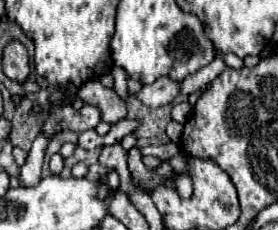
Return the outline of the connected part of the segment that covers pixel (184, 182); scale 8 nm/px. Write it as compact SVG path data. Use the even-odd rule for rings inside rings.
M176 176L176 192L182 198L192 198L192 180L188 176Z

